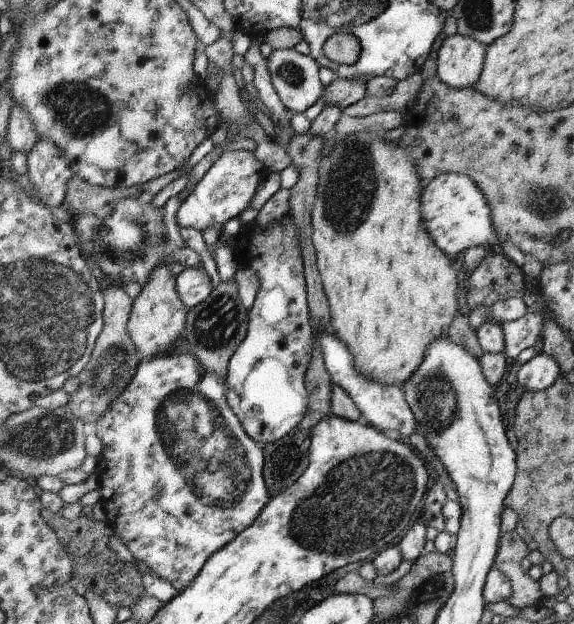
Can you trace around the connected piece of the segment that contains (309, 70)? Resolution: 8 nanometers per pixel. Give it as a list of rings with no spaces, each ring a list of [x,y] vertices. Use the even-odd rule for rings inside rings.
[[[278,49],[267,60],[272,85],[284,107],[291,113],[303,113],[323,94],[323,85],[319,77],[320,63],[310,55],[303,55],[293,49]]]

